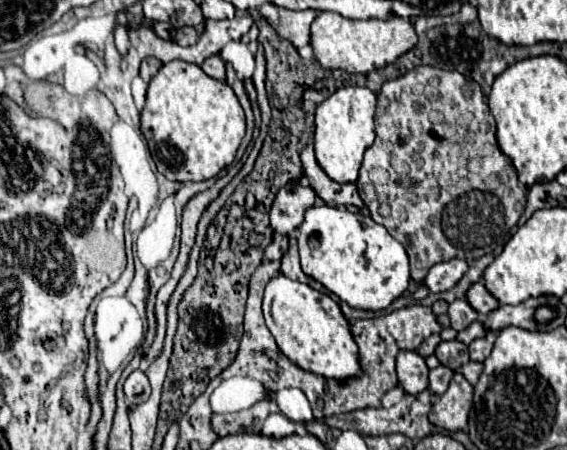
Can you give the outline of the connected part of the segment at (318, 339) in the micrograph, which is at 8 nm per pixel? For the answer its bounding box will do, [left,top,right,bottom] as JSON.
[263,275,361,379]

